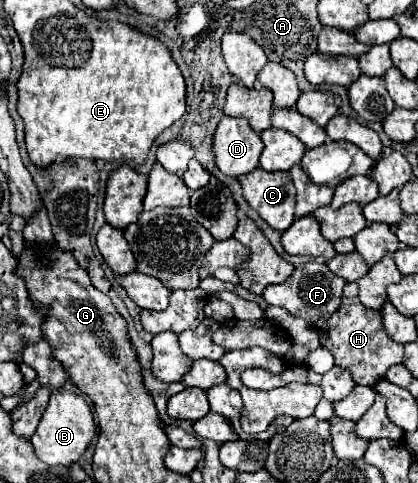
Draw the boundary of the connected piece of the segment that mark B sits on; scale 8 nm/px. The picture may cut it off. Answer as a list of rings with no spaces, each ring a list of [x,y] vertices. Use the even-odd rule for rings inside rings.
[[[60,389],[50,395],[48,409],[44,411],[40,425],[30,441],[32,441],[36,457],[40,461],[44,461],[48,465],[70,467],[72,463],[76,463],[84,455],[84,451],[88,449],[94,435],[96,435],[96,425],[94,425],[94,417],[92,417],[88,403],[80,395],[70,393],[66,389]]]

